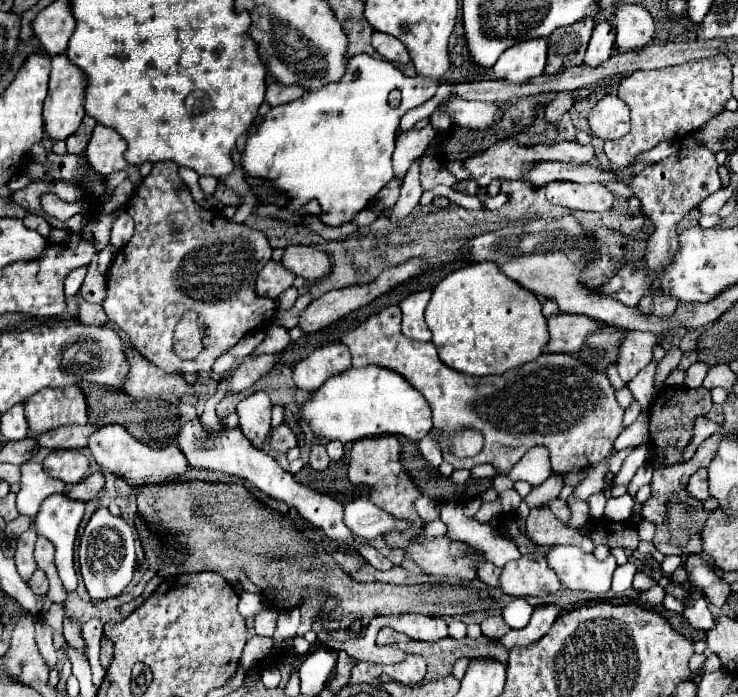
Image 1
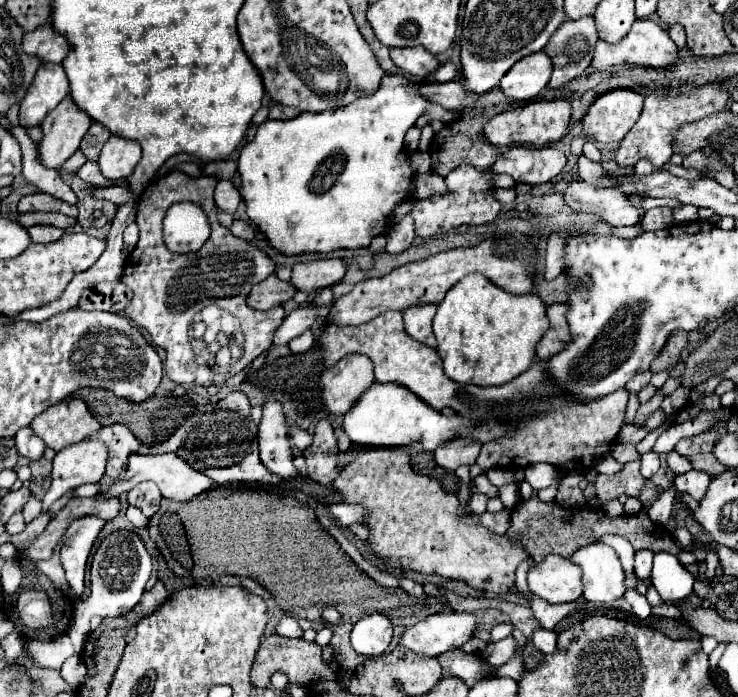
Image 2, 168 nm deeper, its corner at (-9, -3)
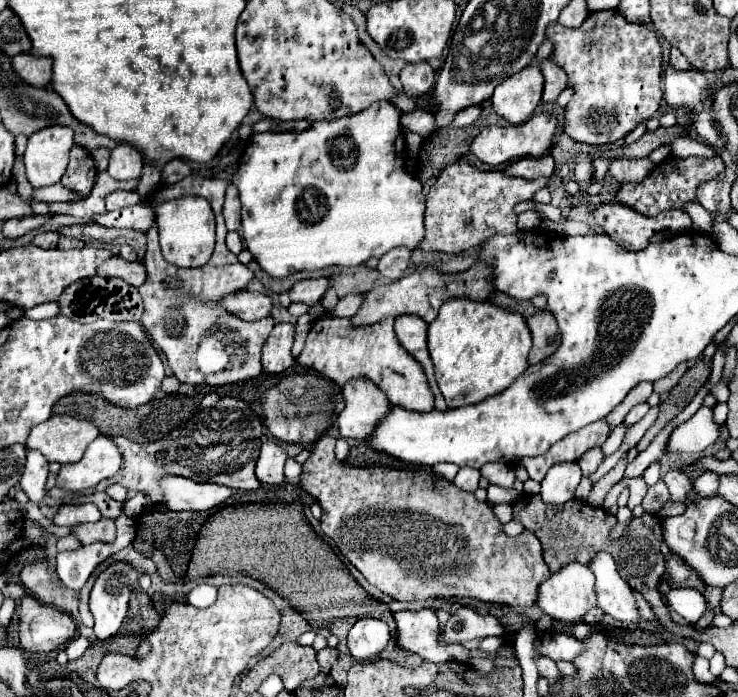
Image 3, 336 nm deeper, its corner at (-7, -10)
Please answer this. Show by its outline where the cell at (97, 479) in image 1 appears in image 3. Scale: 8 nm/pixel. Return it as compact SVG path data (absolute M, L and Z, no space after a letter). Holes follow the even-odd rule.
M100 518L94 524L80 524L74 528L74 534L80 538L82 544L90 542L114 542L116 526L110 518Z

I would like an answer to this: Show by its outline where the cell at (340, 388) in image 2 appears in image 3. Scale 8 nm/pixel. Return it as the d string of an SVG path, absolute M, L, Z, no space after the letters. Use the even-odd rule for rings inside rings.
M366 378L350 380L344 386L342 396L346 398L346 408L338 416L340 434L360 442L374 434L378 426L376 422L382 422L392 408L386 394L382 394L372 382L366 382Z

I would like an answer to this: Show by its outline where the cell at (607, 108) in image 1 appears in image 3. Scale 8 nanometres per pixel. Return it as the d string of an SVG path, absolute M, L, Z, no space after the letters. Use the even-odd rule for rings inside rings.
M618 10L592 12L580 28L566 28L558 22L546 28L546 40L552 42L550 58L568 74L568 86L574 88L572 100L564 108L564 132L584 144L602 146L622 140L640 122L646 122L660 108L662 90L662 48L656 32L642 22L628 22Z

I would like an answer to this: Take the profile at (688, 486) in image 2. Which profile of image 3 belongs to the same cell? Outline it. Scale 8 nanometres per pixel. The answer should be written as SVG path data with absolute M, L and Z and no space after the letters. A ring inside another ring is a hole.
M668 470L662 480L670 490L670 502L684 502L686 494L692 490L692 482L678 470Z

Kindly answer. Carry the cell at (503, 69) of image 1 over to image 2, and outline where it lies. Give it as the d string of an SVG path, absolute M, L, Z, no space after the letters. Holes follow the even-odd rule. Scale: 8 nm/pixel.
M538 51L536 55L526 55L520 63L512 65L508 75L500 81L500 89L512 103L532 101L550 81L552 61Z

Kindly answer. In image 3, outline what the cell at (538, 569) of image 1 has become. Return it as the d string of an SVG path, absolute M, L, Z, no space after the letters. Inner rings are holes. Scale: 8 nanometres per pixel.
M572 562L568 566L564 566L560 572L552 574L548 580L544 580L540 584L540 592L538 592L538 606L554 620L562 620L562 622L580 622L588 610L596 608L596 592L594 592L594 574L590 570L590 566L580 564L580 562Z

